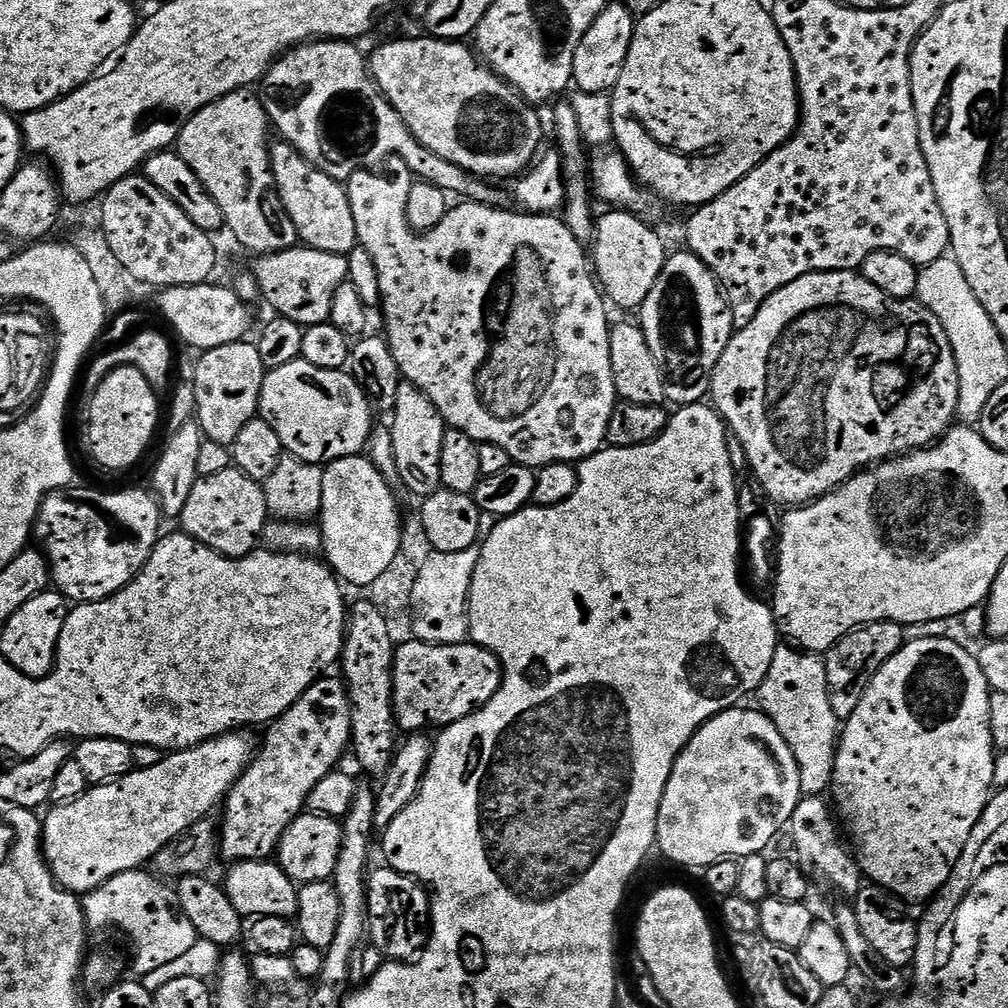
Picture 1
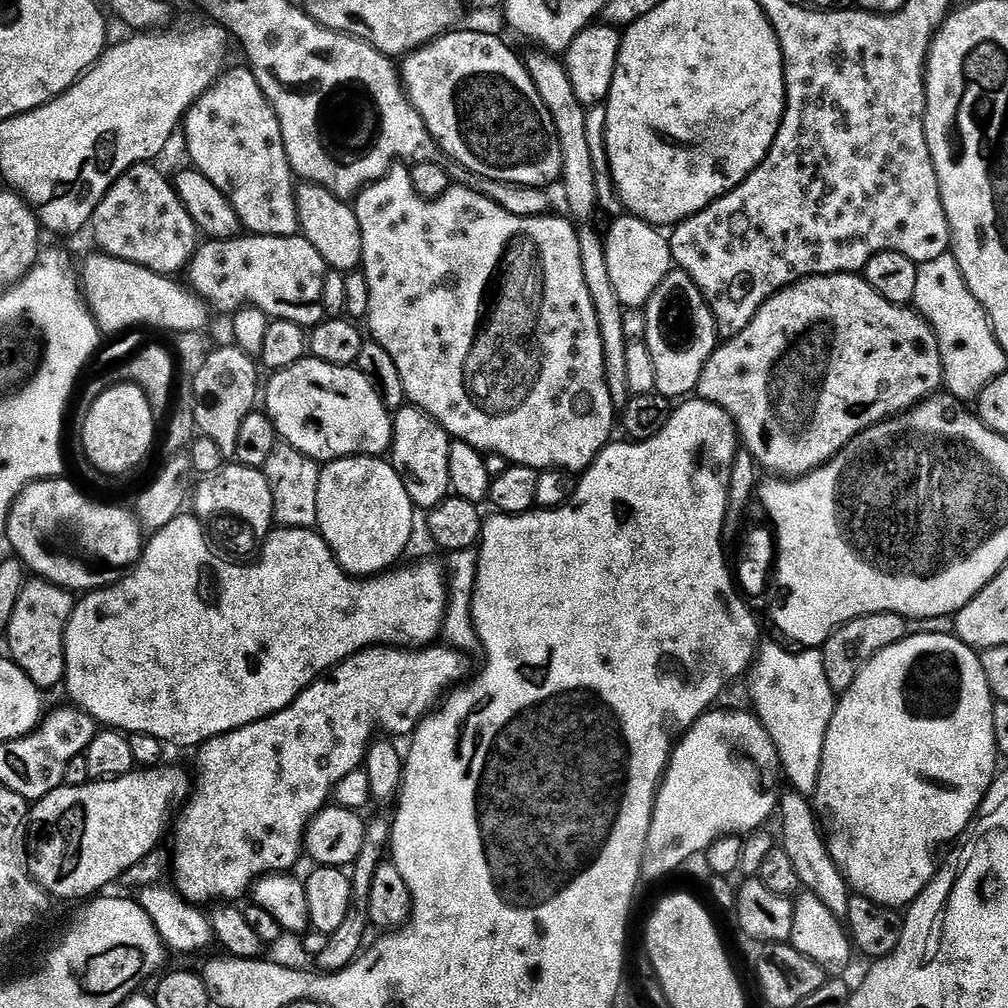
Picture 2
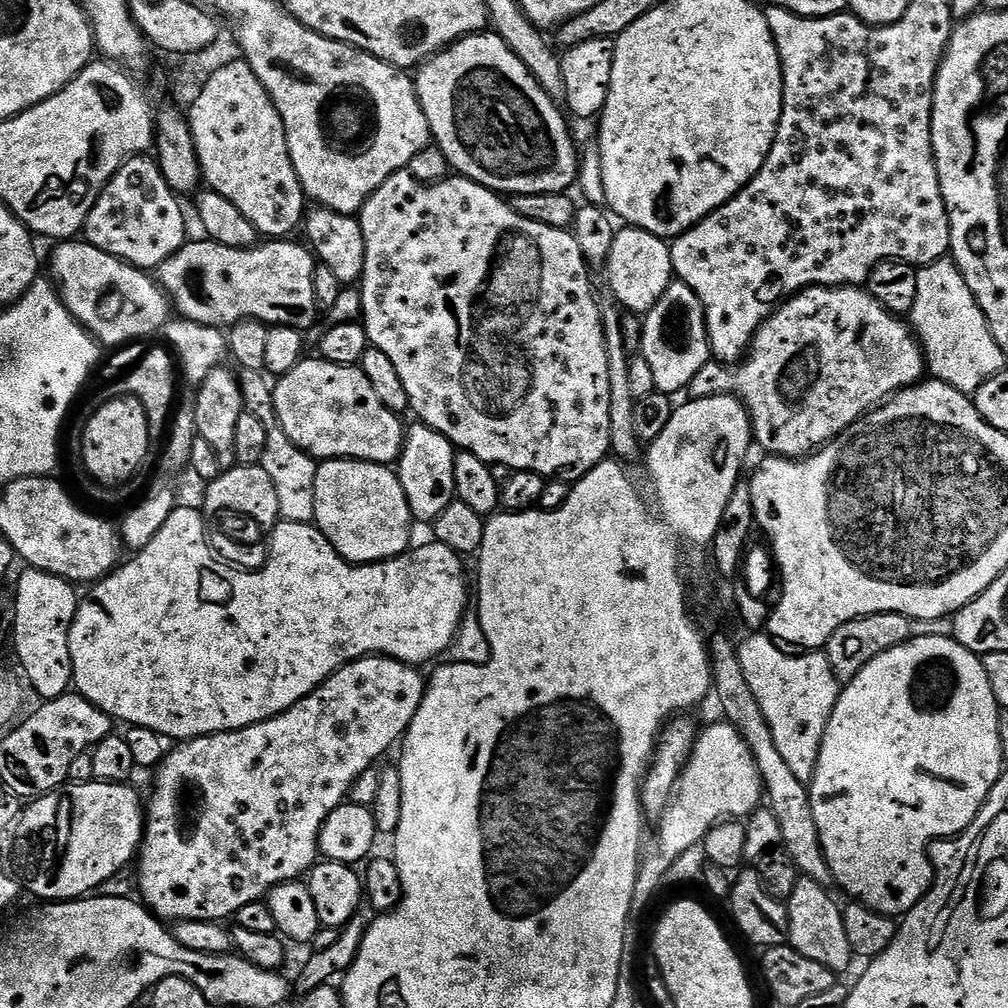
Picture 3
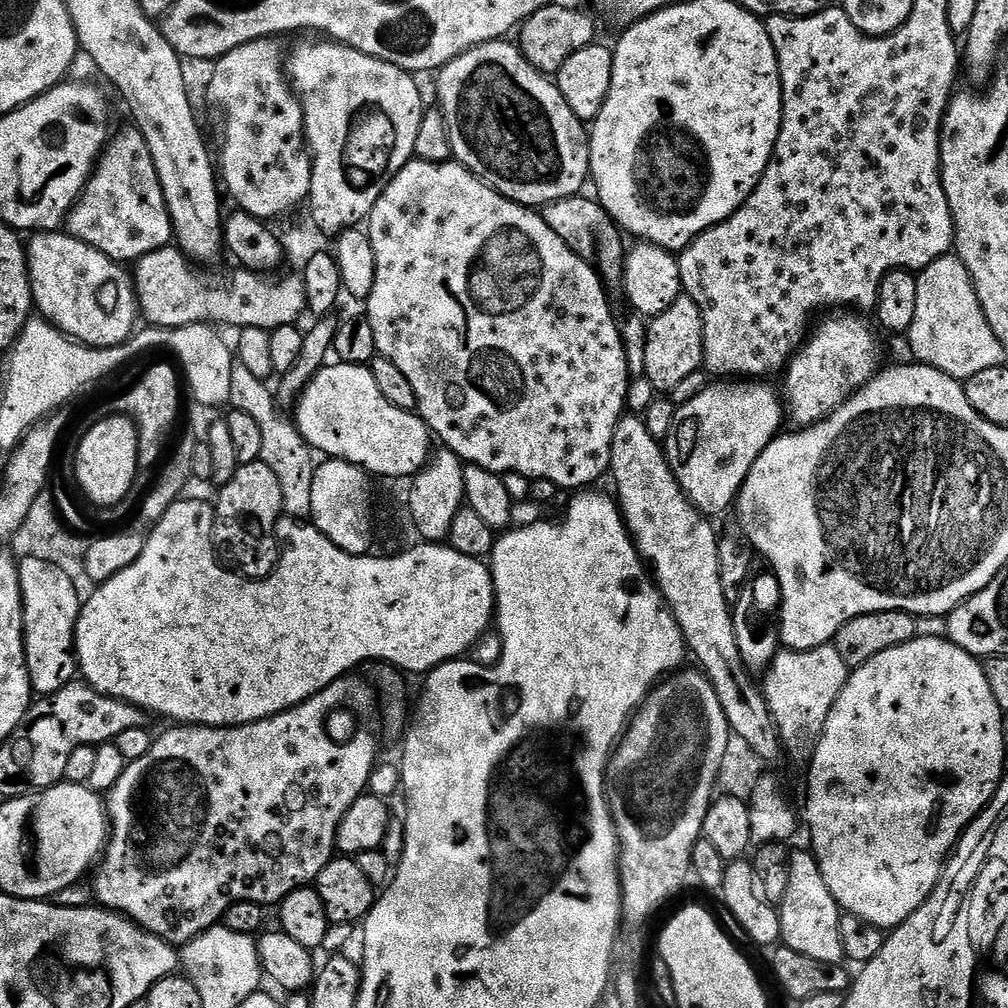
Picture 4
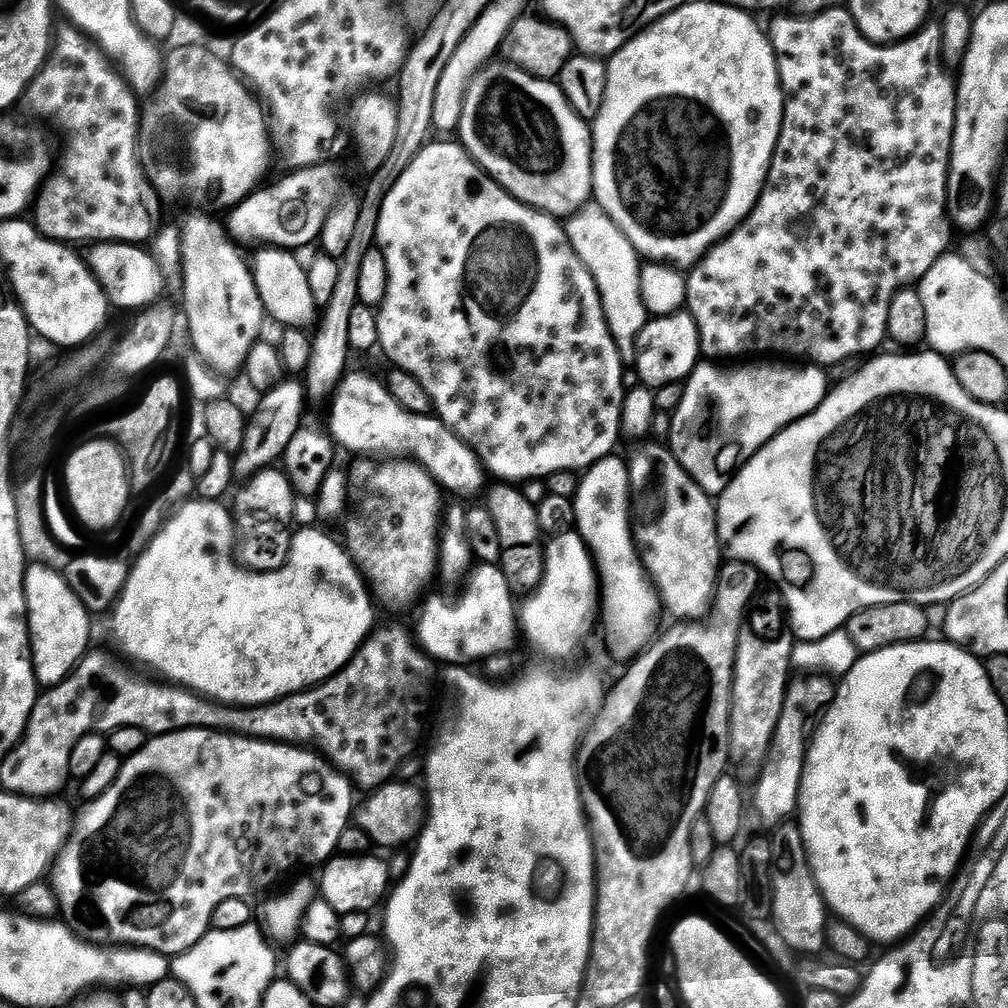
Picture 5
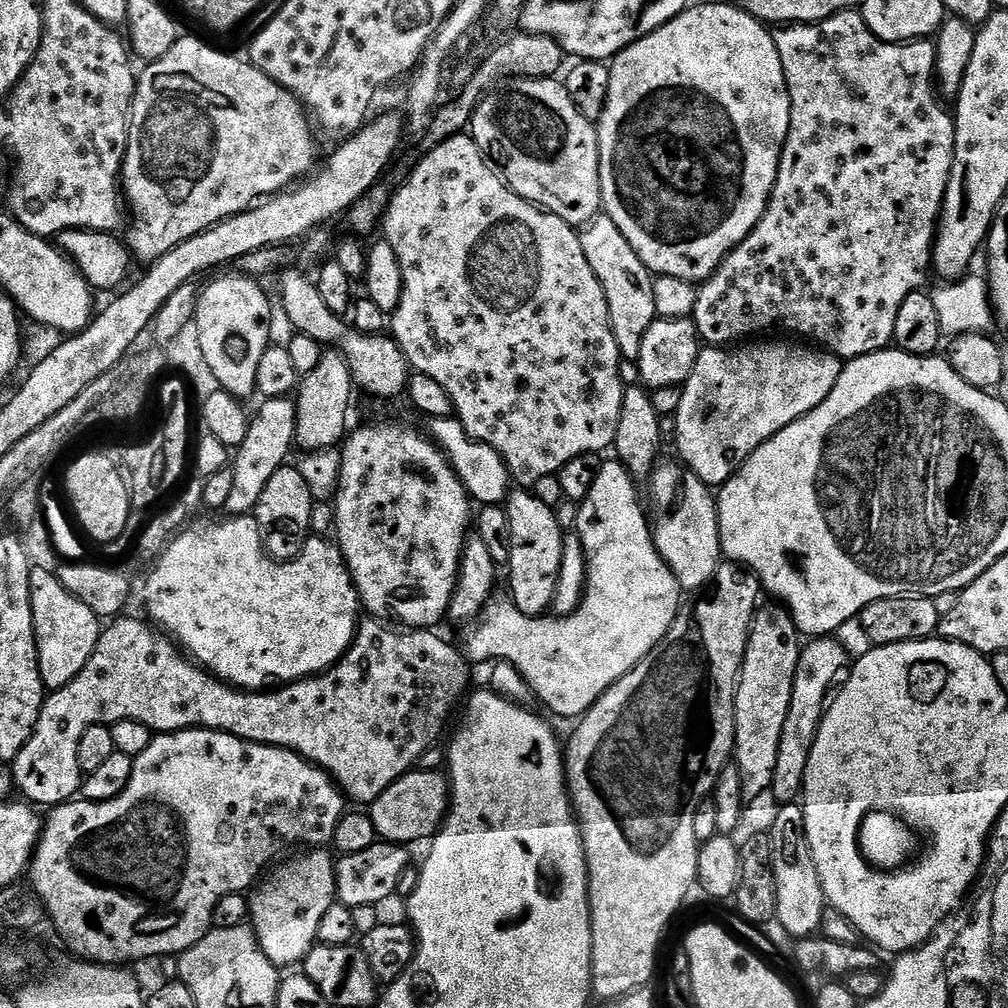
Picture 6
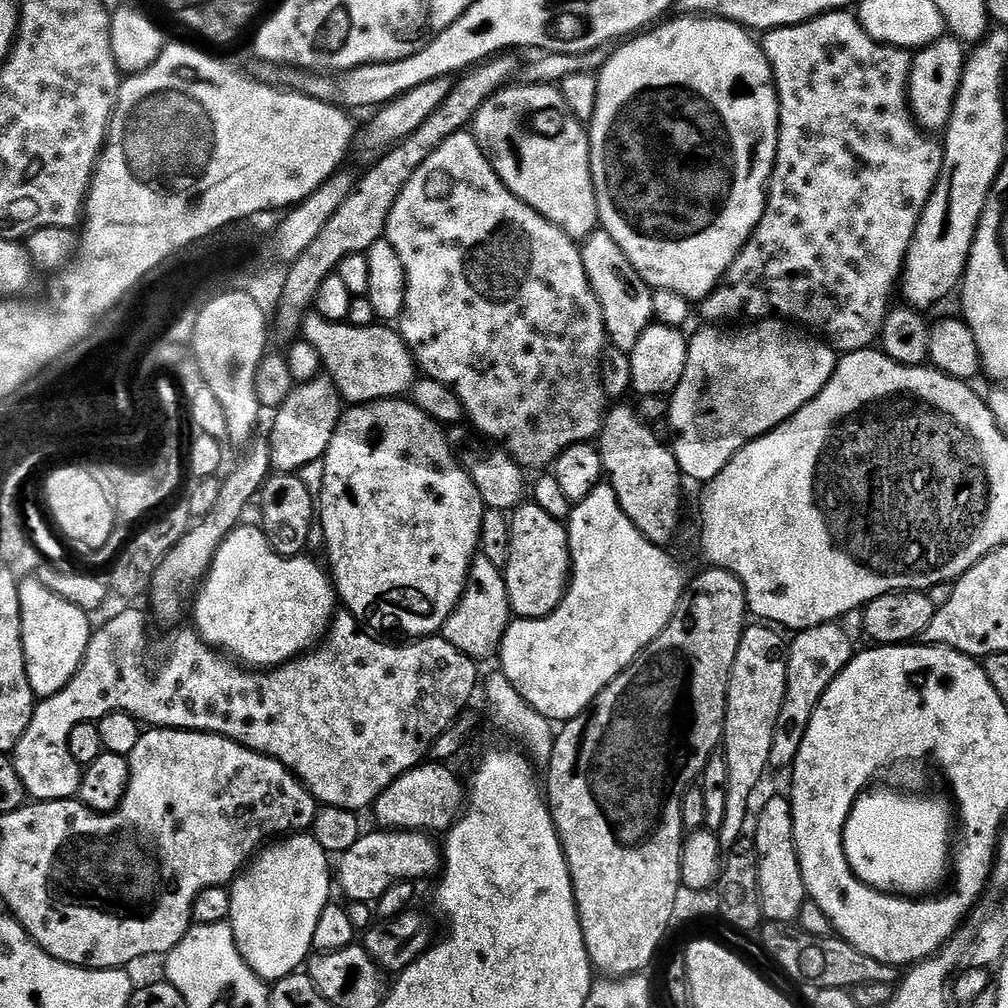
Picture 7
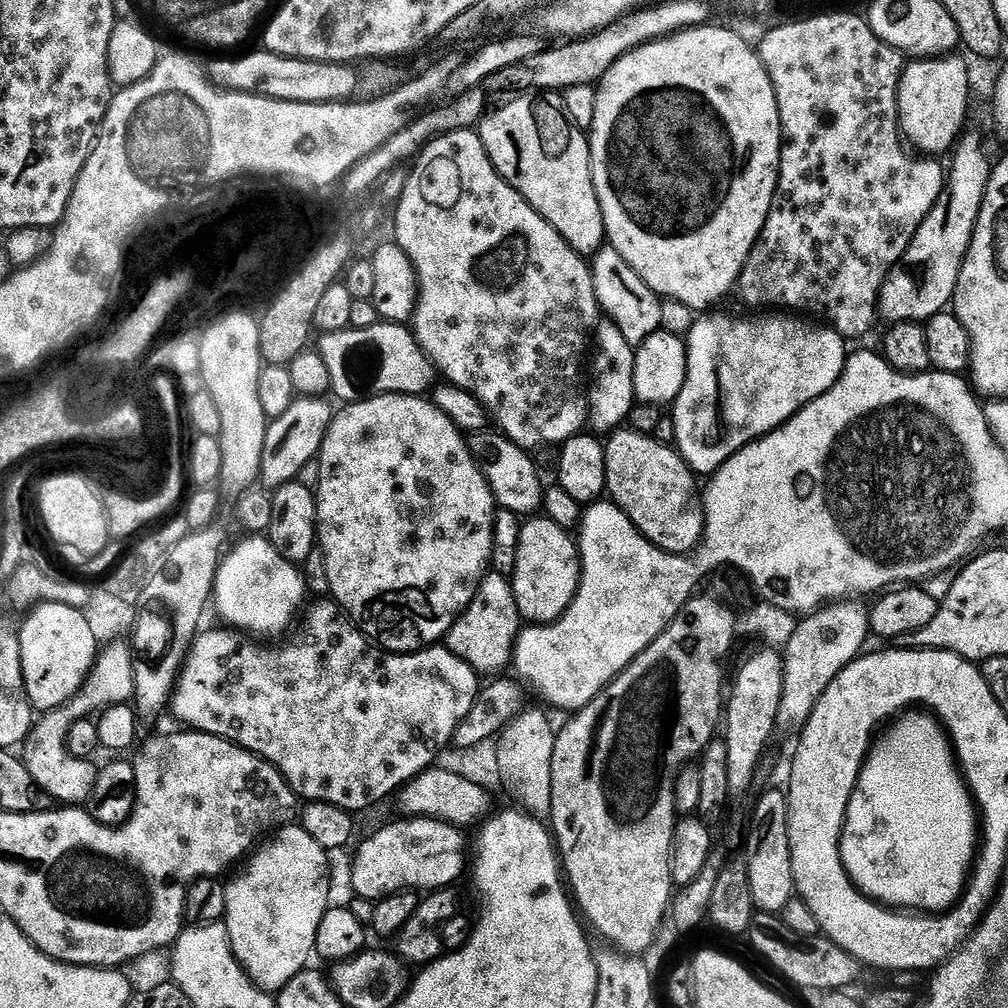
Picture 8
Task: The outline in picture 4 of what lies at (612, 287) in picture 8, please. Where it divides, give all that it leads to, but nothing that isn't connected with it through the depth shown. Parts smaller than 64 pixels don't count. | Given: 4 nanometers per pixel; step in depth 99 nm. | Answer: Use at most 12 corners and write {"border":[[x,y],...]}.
{"border":[[584,194],[543,205],[546,226],[579,256],[600,255],[609,285],[623,281],[626,244]]}

